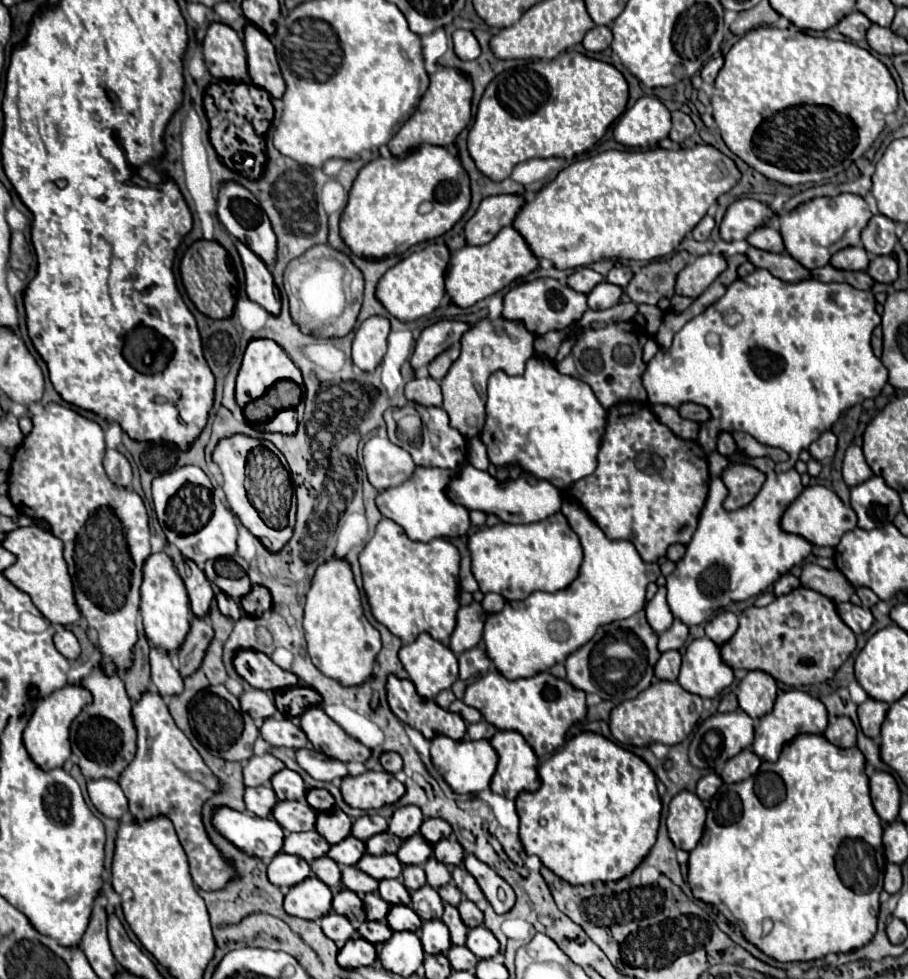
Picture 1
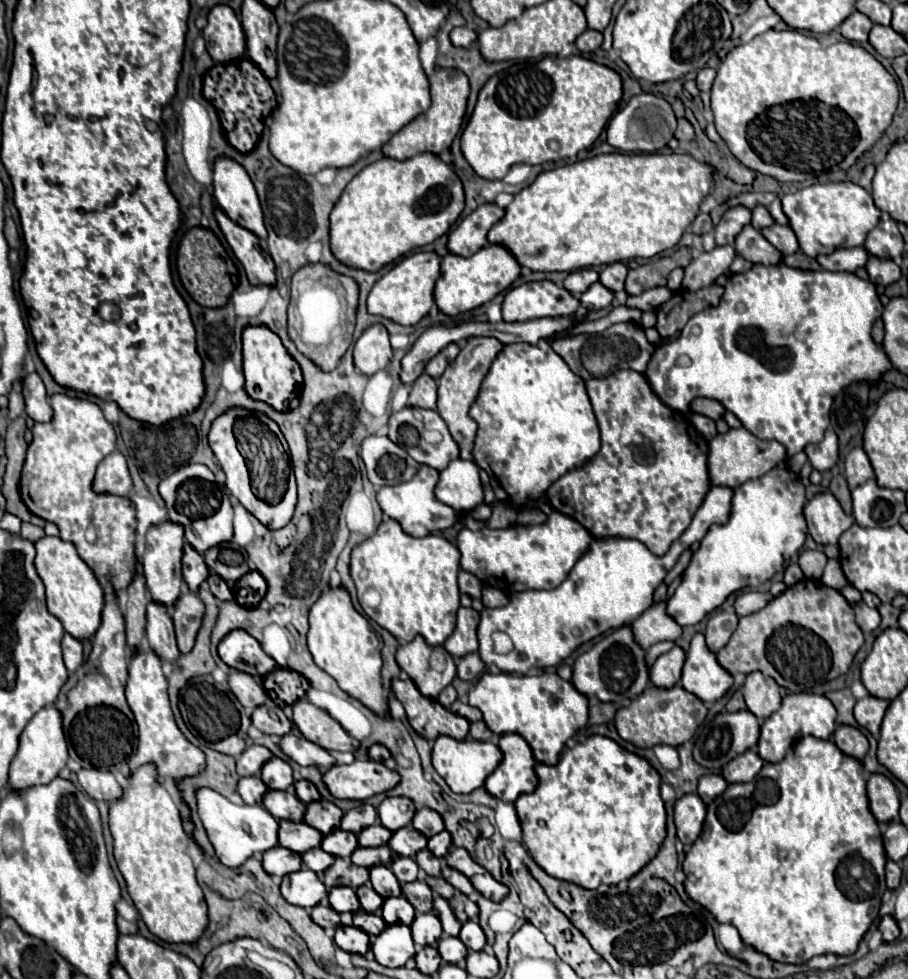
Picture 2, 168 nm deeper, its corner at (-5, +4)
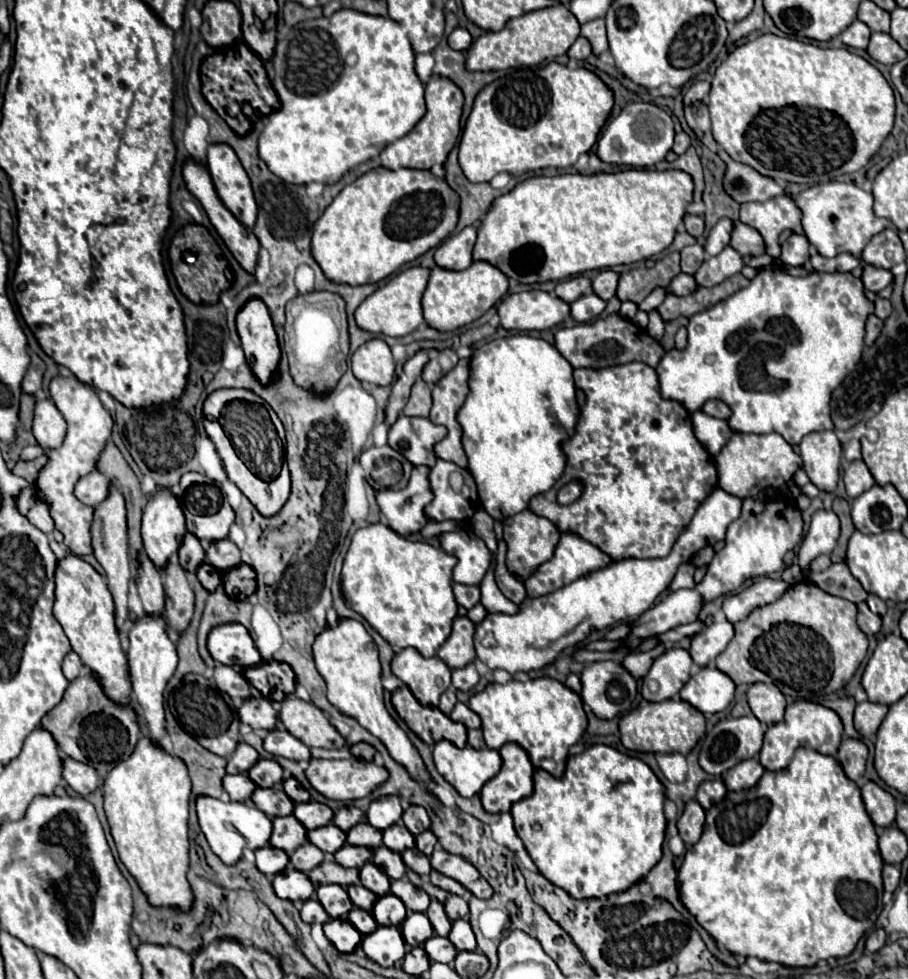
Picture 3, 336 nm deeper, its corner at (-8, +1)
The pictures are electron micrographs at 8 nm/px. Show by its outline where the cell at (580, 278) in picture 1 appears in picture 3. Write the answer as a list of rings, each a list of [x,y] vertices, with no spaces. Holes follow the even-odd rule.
[[[572,277],[572,279],[566,279],[566,281],[560,281],[554,289],[554,293],[566,301],[566,303],[572,303],[576,301],[578,297],[586,295],[592,291],[592,285],[590,285],[590,279],[586,277]]]

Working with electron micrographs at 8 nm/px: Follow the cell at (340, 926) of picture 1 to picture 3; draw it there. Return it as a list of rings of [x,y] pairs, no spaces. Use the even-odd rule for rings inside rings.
[[[310,897],[304,901],[302,909],[300,909],[300,917],[304,923],[326,923],[330,917],[326,915],[324,907],[320,907],[316,897]]]

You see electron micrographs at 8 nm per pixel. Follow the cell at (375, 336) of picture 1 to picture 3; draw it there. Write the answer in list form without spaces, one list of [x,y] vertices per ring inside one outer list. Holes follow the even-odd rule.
[[[382,339],[360,345],[352,355],[352,373],[358,381],[386,387],[394,379],[394,359]]]

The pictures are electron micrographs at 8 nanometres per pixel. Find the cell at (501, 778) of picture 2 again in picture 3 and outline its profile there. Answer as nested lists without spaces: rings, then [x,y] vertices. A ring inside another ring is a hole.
[[[506,743],[500,749],[502,769],[500,773],[484,783],[480,791],[482,807],[488,813],[504,813],[510,811],[512,803],[532,795],[532,773],[534,767],[526,755],[526,751],[516,743]]]

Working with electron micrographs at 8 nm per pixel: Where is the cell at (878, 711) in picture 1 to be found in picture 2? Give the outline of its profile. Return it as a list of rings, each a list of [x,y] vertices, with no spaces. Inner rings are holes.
[[[865,696],[855,704],[855,718],[863,728],[867,728],[875,738],[879,738],[879,728],[887,708],[889,708],[889,700]]]

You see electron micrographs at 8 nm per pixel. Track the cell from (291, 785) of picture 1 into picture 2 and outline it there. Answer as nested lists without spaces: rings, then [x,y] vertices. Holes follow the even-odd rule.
[[[271,758],[263,766],[261,776],[263,776],[263,782],[267,784],[269,790],[287,790],[289,786],[295,784],[291,766],[285,760],[281,760],[281,758]]]

